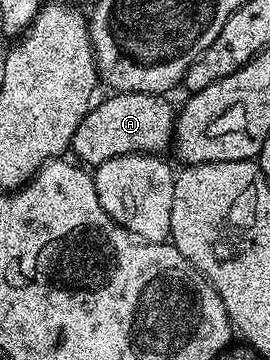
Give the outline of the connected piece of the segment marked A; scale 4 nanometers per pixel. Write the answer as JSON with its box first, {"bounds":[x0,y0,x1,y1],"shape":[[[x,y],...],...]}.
{"bounds":[72,92,176,166],"shape":[[[114,92],[107,100],[99,99],[80,122],[72,152],[86,166],[97,166],[105,160],[133,152],[165,153],[165,148],[167,151],[171,147],[174,138],[176,119],[175,105],[170,105],[166,99],[165,95],[153,92]]]}

